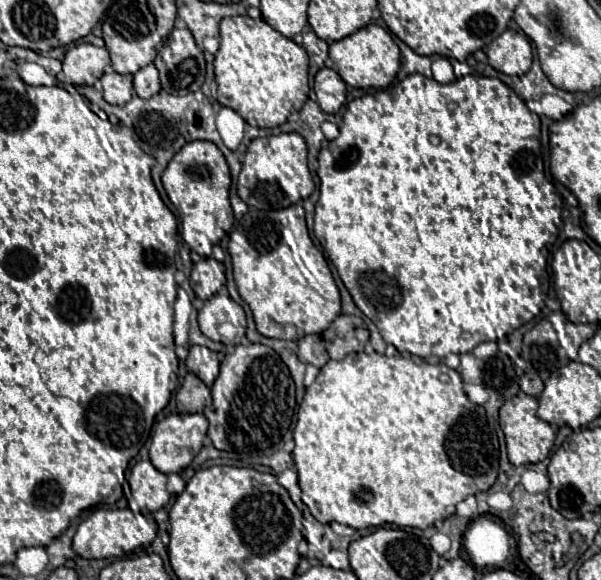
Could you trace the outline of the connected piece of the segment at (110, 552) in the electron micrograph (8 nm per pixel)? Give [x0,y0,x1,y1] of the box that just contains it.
[73,495,157,558]

